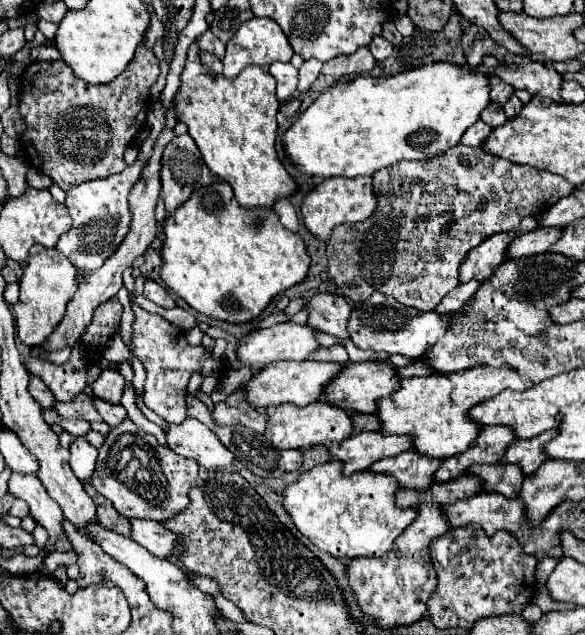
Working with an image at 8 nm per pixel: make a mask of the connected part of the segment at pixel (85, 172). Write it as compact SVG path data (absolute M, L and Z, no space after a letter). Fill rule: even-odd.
M145 39L139 43L133 61L127 69L115 77L109 85L89 85L71 75L71 69L61 61L35 61L21 73L21 101L19 111L27 121L27 131L19 139L21 151L25 159L37 171L51 177L55 185L63 191L91 179L103 179L113 173L123 171L127 165L123 161L125 147L137 137L139 129L145 125L147 115L147 99L153 83L159 77L159 61L151 49L145 47Z

